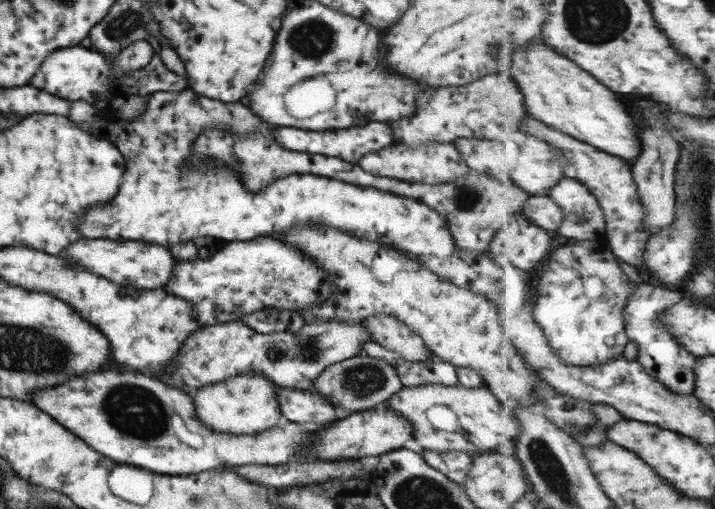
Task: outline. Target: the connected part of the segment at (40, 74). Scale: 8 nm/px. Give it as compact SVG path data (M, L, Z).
M145 41L128 44L116 58L108 58L106 54L101 54L92 48L89 50L89 48L75 45L73 48L65 48L65 50L54 50L39 64L37 74L33 74L33 78L29 80L29 86L65 100L82 100L92 104L93 101L115 95L109 87L109 78L113 78L115 74L125 74L125 72L129 74L141 70L155 54L149 43Z

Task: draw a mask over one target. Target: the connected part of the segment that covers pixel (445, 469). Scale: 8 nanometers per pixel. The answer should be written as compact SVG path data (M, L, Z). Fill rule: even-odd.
M419 449L419 454L429 466L459 485L463 484L473 459L468 453L463 454L463 452L453 450L433 452L432 450Z

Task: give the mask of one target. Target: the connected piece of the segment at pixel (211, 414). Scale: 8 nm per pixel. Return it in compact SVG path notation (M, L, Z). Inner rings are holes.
M256 372L239 374L241 378L227 378L225 382L203 386L195 392L193 406L197 420L207 426L209 430L221 434L257 434L273 428L277 422L282 421L279 407L274 395L277 387L268 378Z

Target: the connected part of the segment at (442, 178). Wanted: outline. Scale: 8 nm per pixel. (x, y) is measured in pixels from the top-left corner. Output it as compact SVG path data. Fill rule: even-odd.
M435 142L435 146L431 146L431 144L420 145L417 150L407 148L407 146L385 146L377 152L365 154L359 160L359 168L373 174L373 176L399 176L395 180L429 185L457 181L467 174L469 169L451 142L449 144Z

